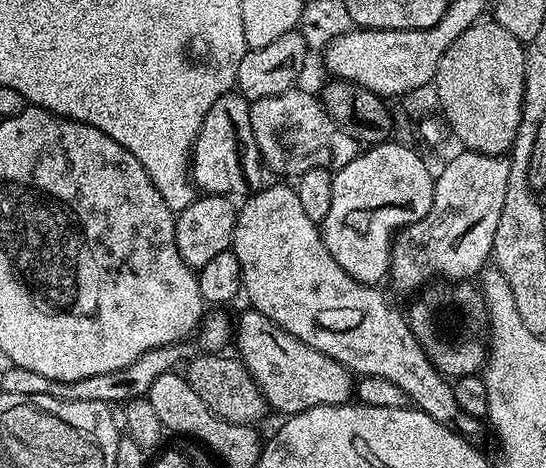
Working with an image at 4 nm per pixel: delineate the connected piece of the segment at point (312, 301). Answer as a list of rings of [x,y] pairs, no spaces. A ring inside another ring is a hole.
[[[269,183],[260,191],[251,193],[239,205],[236,214],[230,250],[238,258],[242,292],[245,297],[248,295],[248,300],[252,303],[249,305],[270,318],[270,322],[282,326],[282,330],[294,334],[294,338],[306,346],[334,358],[334,362],[346,366],[357,377],[377,376],[394,382],[394,386],[401,388],[421,412],[430,414],[430,418],[451,428],[465,440],[479,441],[485,428],[481,417],[471,416],[462,410],[458,398],[454,398],[451,383],[430,362],[423,346],[414,338],[405,313],[399,312],[379,292],[379,287],[359,284],[350,278],[350,274],[346,274],[346,270],[342,270],[342,266],[338,266],[338,262],[334,262],[330,250],[326,250],[324,245],[321,229],[307,216],[306,210],[302,210],[302,202],[298,202],[295,187],[288,185],[287,188],[284,185],[287,183],[276,183],[280,184]]]

